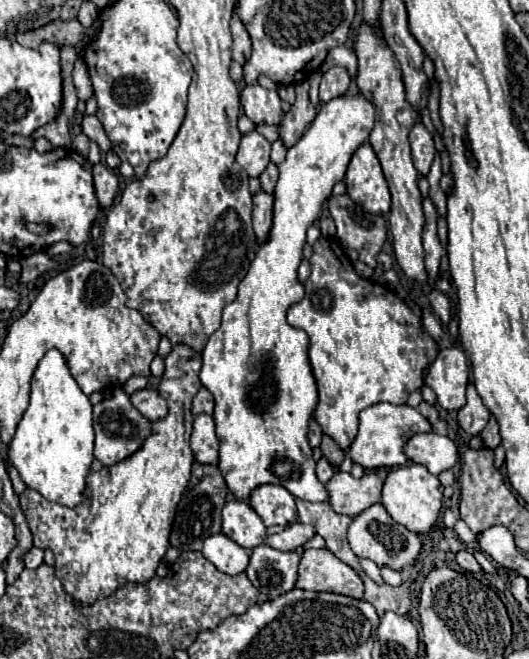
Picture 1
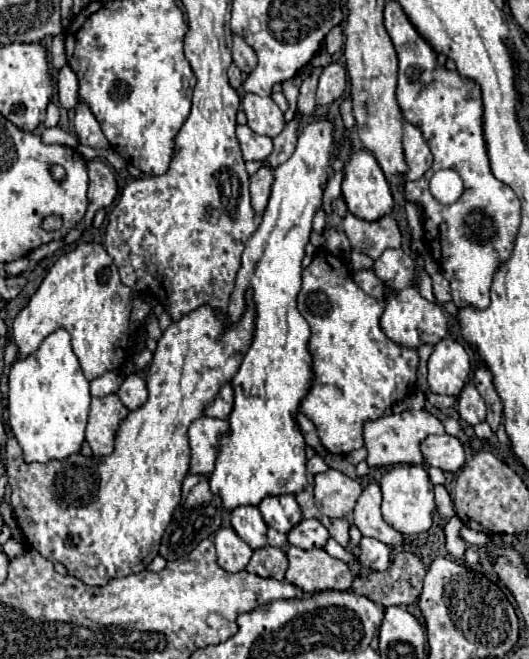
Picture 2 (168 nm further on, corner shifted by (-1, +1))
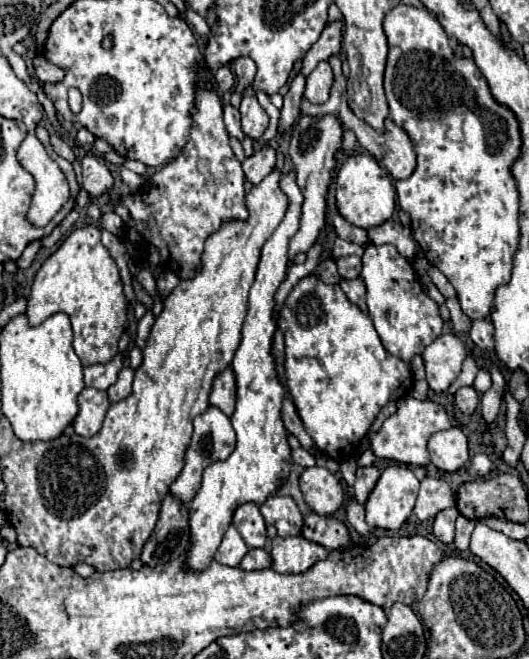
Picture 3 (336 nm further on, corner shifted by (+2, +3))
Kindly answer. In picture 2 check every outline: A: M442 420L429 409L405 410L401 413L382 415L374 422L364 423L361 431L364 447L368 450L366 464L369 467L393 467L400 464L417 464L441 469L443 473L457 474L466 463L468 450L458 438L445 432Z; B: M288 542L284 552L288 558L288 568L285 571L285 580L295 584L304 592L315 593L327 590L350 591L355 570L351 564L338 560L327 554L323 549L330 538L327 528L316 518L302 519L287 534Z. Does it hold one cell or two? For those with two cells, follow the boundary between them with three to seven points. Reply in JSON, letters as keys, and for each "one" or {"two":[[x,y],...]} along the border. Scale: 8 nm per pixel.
{"A":{"two":[[446,433],[430,434],[420,444],[419,448],[424,463]]},"B":{"two":[[287,545],[297,545],[305,549],[313,547],[322,549]]}}

